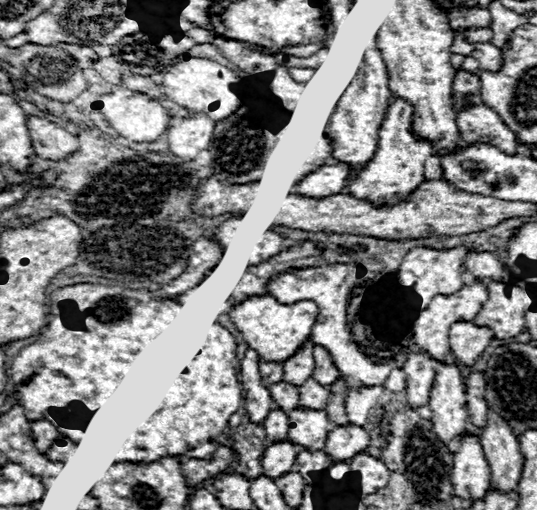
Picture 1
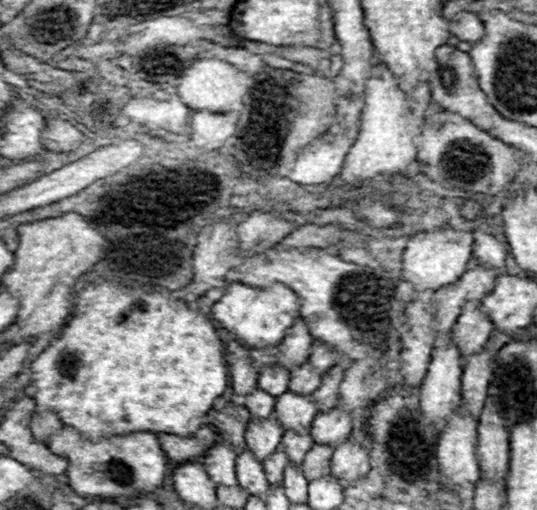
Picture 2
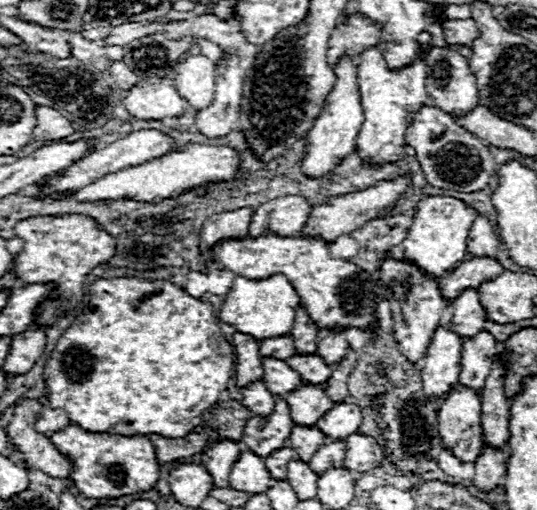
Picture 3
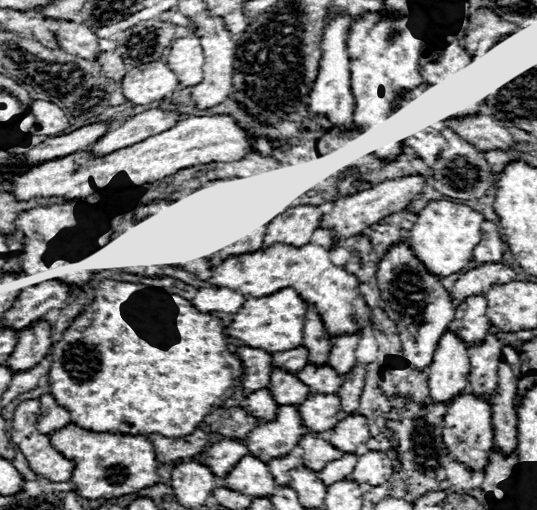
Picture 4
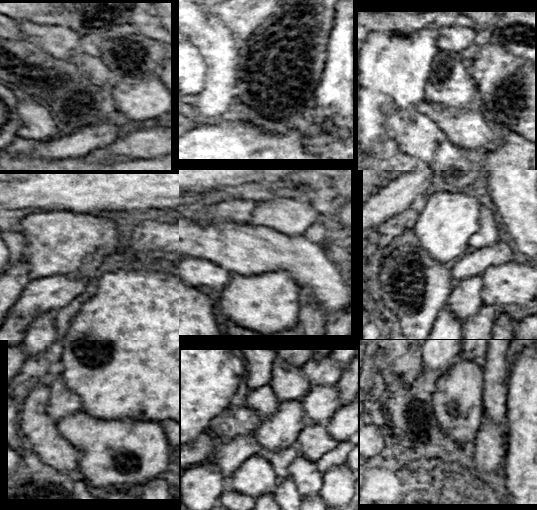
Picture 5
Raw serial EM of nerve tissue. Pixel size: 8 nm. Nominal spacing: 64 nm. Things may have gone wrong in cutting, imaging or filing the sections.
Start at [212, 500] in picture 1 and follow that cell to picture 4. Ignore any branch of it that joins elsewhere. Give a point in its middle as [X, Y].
[192, 484]

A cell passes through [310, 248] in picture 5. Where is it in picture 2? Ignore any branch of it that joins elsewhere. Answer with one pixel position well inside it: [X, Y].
[352, 307]

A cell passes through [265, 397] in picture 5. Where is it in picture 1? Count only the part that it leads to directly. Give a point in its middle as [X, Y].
[277, 425]

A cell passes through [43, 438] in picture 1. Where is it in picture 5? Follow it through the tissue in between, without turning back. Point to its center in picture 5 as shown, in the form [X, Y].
[63, 402]

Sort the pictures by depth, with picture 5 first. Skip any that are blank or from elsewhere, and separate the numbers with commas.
5, 4, 3, 2, 1

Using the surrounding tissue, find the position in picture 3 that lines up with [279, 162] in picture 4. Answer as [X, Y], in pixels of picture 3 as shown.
[287, 179]

